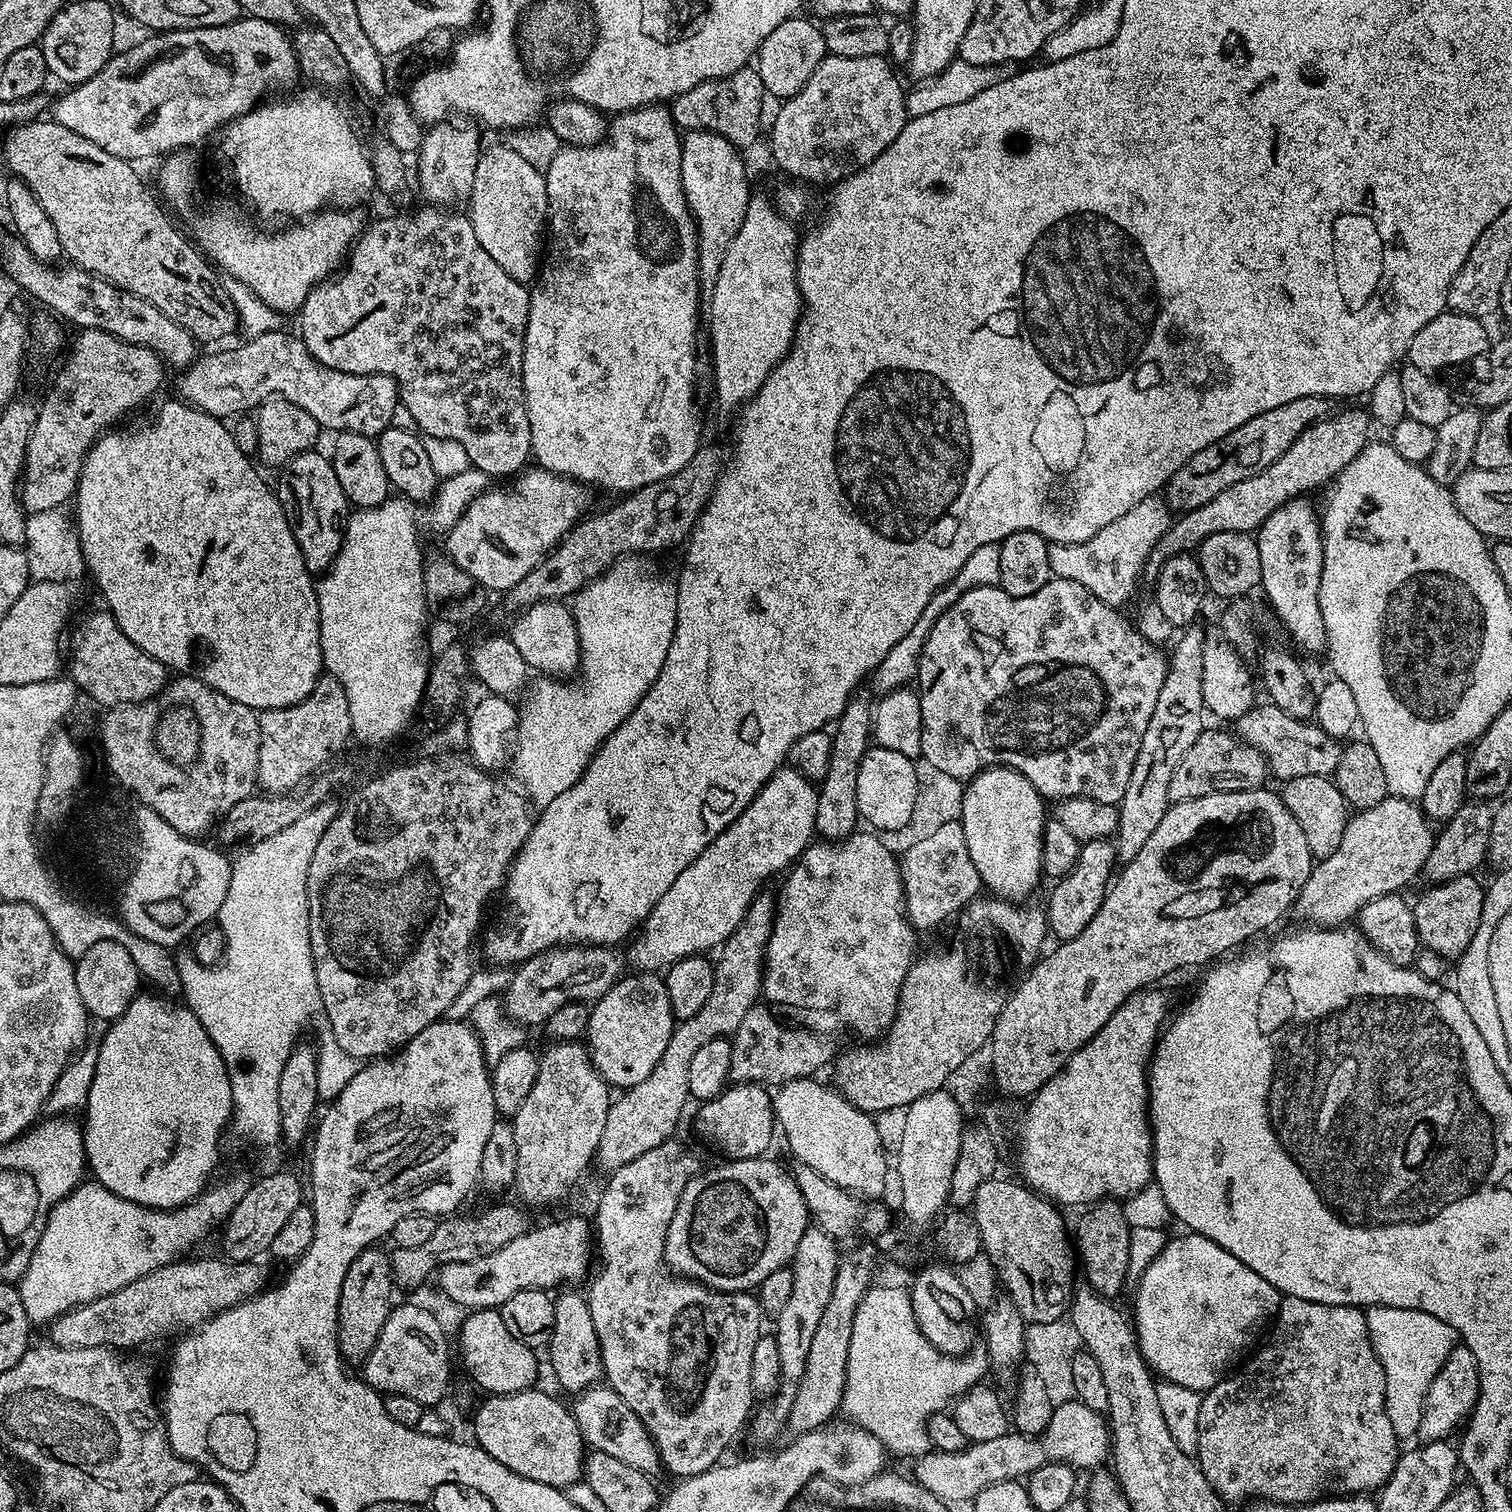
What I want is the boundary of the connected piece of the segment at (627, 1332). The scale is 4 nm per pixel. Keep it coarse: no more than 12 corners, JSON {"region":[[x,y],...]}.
{"region":[[702,1168],[615,1169],[586,1295],[607,1387],[663,1471],[721,1463],[754,1411],[751,1291],[673,1274]]}

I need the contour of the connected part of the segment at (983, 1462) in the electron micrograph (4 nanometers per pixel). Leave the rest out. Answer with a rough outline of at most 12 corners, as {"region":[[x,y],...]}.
{"region":[[1078,1399],[1040,1435],[1009,1430],[956,1453],[929,1450],[915,1483],[937,1501],[975,1501],[1047,1464],[1096,1470],[1110,1425]]}

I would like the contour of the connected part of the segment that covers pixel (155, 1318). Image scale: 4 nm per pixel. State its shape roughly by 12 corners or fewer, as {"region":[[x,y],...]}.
{"region":[[184,1259],[47,1325],[132,1350],[257,1296],[260,1262]]}

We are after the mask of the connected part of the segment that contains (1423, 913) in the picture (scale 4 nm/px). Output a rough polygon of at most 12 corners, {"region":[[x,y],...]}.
{"region":[[1471,874],[1433,883],[1412,904],[1421,945],[1459,960],[1482,919]]}

